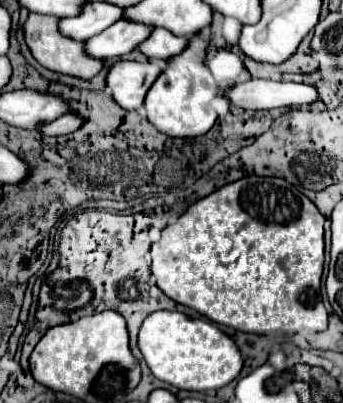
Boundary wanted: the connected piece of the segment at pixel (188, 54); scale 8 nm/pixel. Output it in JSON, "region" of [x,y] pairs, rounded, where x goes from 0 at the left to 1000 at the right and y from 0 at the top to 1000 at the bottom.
{"region":[[[551,99],[551,119],[493,149],[487,174],[469,179],[464,199],[423,238],[429,298],[464,328],[499,342],[569,342],[598,333],[627,308],[633,278],[615,268],[615,248],[633,238],[633,203],[621,199],[609,169],[592,159],[598,124],[603,109],[586,99]]]}

